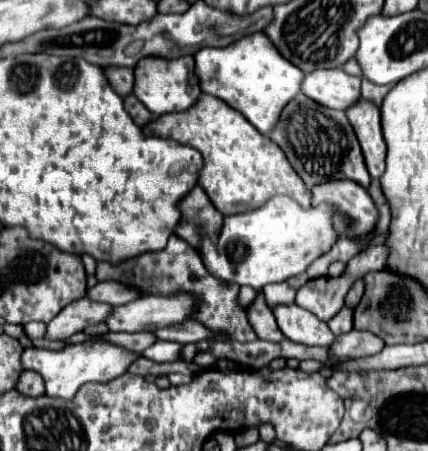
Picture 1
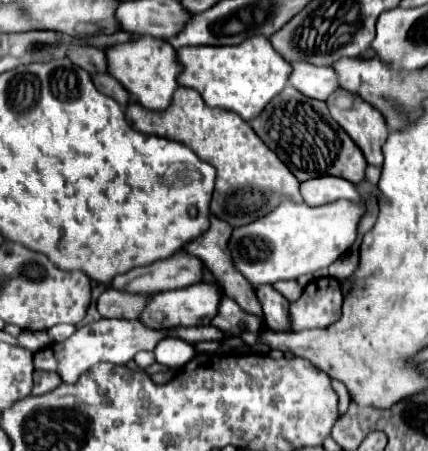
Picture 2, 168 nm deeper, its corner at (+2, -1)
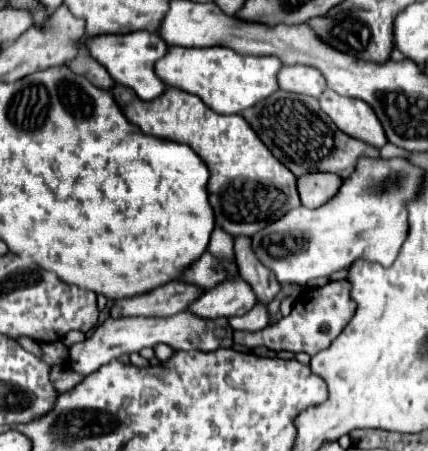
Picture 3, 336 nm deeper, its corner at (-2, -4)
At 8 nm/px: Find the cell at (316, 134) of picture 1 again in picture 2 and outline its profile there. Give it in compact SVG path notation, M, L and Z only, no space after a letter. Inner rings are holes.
M292 85L268 103L268 109L250 123L256 135L288 165L298 181L308 181L314 177L334 175L342 177L354 185L364 181L366 161L358 145L348 137L348 133L330 117L328 105L318 99L304 97Z

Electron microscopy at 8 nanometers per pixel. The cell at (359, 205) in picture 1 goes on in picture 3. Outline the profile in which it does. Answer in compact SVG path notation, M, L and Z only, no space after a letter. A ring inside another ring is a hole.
M308 172L298 178L298 194L304 206L318 208L336 194L336 188L340 188L340 184L342 178L336 174Z

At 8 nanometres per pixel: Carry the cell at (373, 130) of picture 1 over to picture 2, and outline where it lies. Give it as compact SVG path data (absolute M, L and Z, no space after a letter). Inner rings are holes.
M346 89L336 91L326 103L332 117L362 149L366 161L374 167L382 167L382 145L390 133L384 115L360 95ZM348 101L352 105L348 105Z

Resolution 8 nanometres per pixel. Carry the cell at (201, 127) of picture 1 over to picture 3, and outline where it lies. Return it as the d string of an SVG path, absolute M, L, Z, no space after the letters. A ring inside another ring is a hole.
M114 86L116 100L124 116L142 132L166 140L188 144L208 166L208 196L216 214L216 224L232 236L254 236L280 216L300 206L296 192L296 176L288 172L274 156L260 144L260 138L248 128L240 116L222 116L210 110L198 96L178 88L166 88L156 100L144 102L132 90Z

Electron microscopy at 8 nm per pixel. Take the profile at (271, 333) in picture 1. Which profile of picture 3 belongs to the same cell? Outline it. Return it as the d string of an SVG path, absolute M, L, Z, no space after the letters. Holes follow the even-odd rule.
M216 228L208 246L208 252L216 258L234 258L234 240L230 234L226 234L224 230Z

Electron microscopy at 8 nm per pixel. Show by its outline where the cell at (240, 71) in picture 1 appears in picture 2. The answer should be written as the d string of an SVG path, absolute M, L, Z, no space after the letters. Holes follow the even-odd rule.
M250 37L248 41L240 43L240 45L232 45L232 47L188 47L188 49L180 49L180 63L184 65L184 73L180 73L180 85L182 87L190 87L196 89L202 99L206 101L206 105L210 107L222 107L228 111L238 113L244 121L252 121L256 119L264 107L286 87L288 77L292 73L292 65L288 65L288 61L284 61L270 45L270 41L266 37Z

